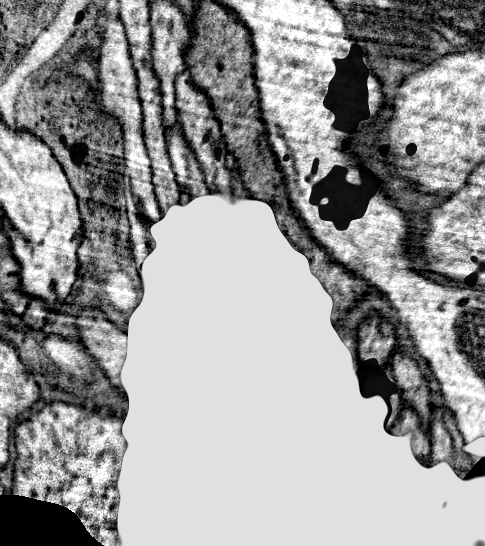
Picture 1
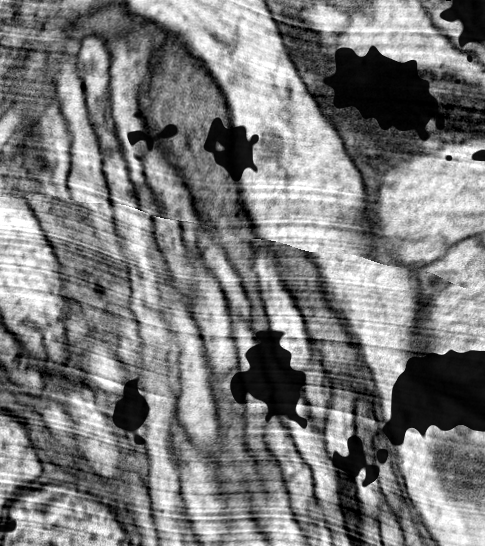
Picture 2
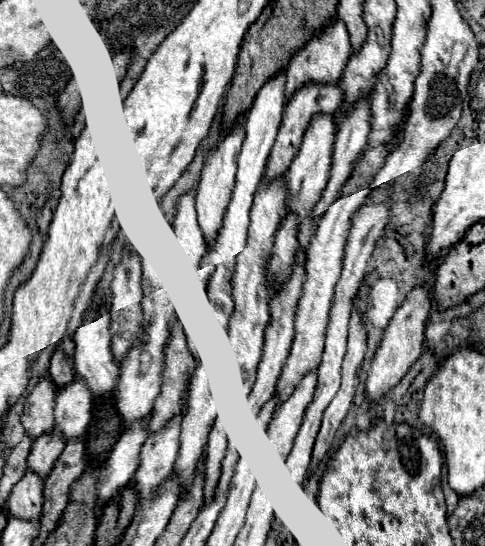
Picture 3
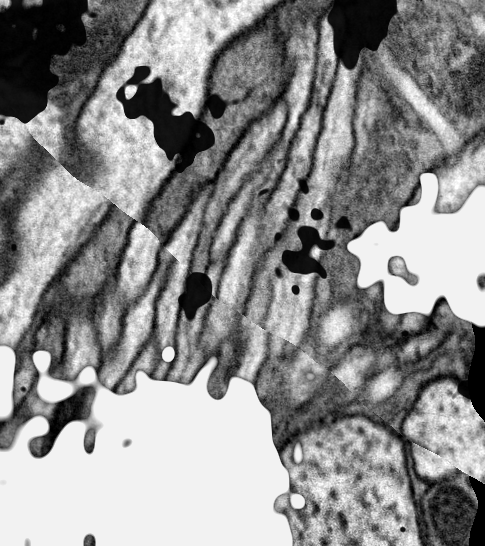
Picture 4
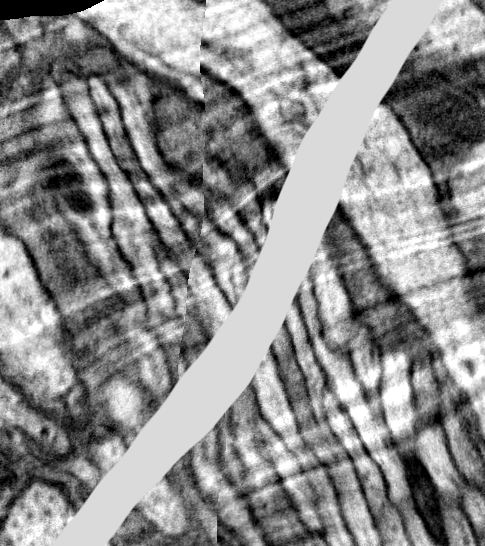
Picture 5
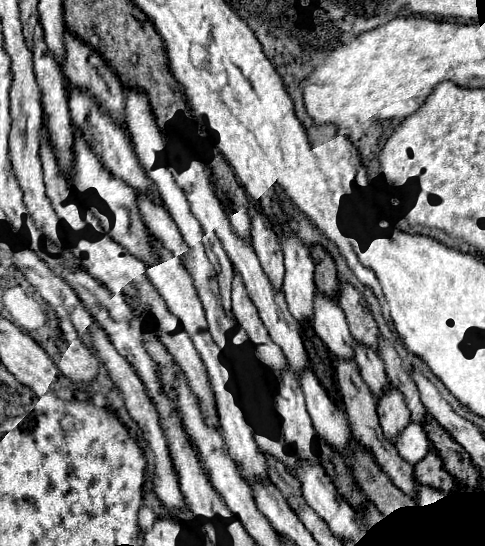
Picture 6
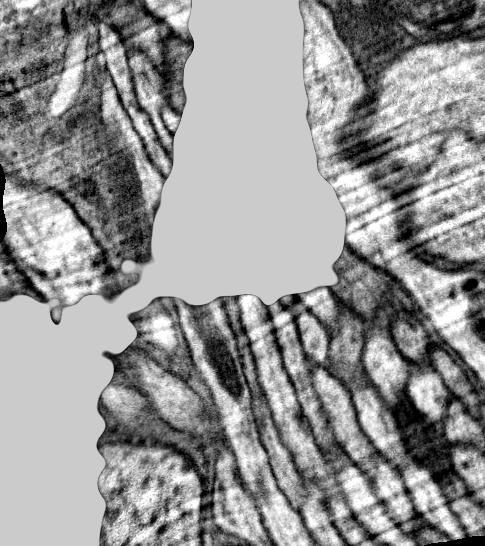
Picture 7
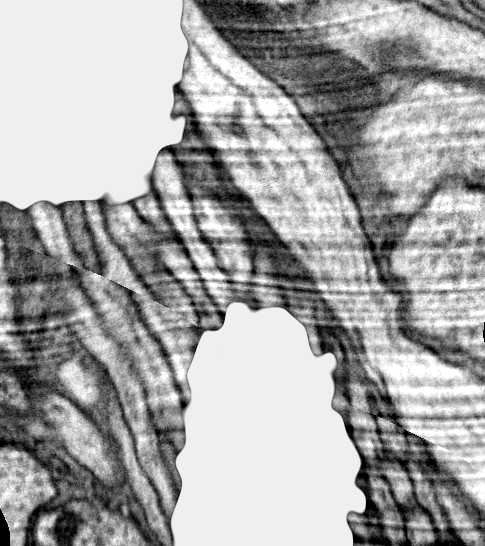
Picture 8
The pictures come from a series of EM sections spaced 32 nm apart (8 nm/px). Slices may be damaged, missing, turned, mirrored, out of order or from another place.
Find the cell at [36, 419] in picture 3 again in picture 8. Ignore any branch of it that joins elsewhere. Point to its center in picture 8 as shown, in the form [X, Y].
[394, 437]

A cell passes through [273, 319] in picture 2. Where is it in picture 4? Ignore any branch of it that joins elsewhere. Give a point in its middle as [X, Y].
[138, 260]

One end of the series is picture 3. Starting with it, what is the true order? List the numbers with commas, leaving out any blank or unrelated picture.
3, 8, 6, 5, 2, 4, 1, 7

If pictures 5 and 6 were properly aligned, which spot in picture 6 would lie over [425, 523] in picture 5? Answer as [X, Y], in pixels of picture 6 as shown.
[327, 392]

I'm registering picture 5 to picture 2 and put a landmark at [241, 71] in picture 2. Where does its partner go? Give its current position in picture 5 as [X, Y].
[241, 63]

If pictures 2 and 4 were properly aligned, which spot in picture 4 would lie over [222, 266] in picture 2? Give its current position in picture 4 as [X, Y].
[244, 193]

